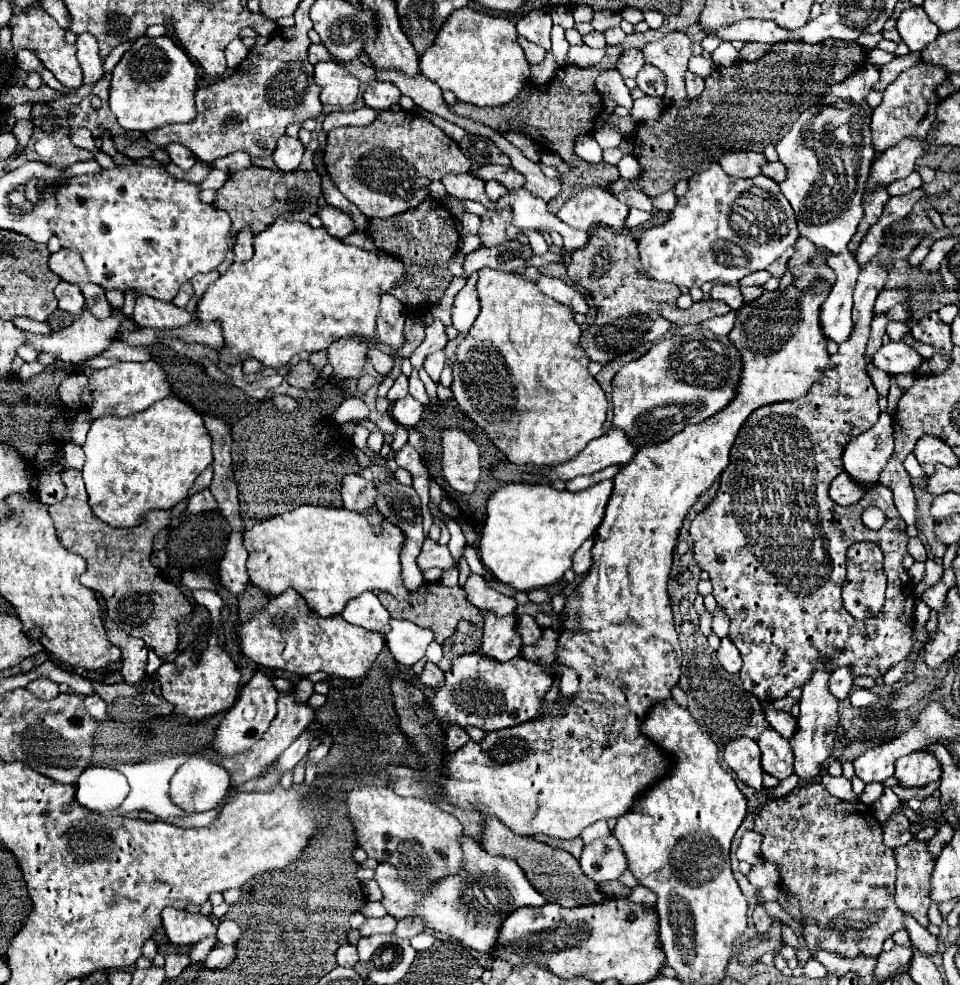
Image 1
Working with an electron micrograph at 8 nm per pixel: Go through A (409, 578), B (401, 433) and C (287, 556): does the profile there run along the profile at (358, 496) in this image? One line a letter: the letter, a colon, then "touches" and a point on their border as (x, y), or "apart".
A: touches (377, 494)
B: apart
C: touches (356, 510)

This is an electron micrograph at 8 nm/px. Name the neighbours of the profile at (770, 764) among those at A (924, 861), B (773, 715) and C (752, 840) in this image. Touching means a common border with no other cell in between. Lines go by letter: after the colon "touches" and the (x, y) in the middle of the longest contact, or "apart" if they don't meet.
A: apart
B: touches (777, 731)
C: apart

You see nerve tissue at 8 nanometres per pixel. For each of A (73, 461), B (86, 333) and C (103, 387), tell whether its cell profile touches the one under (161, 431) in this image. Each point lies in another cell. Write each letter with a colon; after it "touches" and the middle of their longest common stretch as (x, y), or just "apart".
A: touches (84, 458)
B: apart
C: touches (134, 412)

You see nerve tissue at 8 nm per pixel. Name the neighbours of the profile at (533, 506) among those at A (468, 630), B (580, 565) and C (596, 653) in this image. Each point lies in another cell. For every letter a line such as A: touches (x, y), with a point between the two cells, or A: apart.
A: apart
B: touches (577, 550)
C: touches (605, 509)

